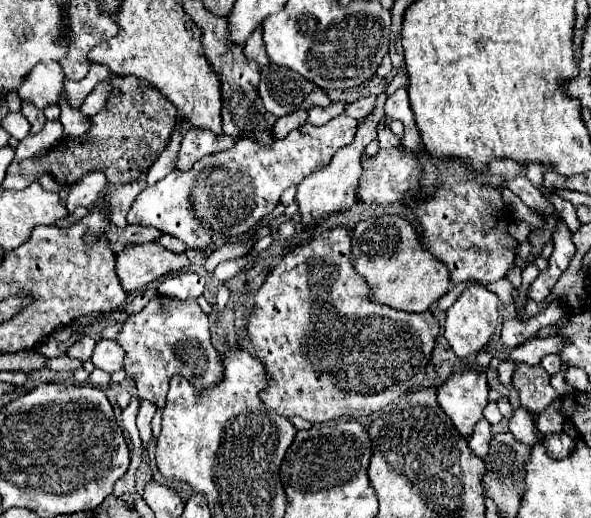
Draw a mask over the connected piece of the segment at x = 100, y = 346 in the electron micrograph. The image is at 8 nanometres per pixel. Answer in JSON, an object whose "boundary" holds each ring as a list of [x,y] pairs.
{"boundary":[[[100,339],[94,347],[94,355],[92,355],[92,363],[102,369],[102,371],[118,371],[124,367],[124,349],[120,349],[120,345],[116,341],[108,341],[108,339]]]}

